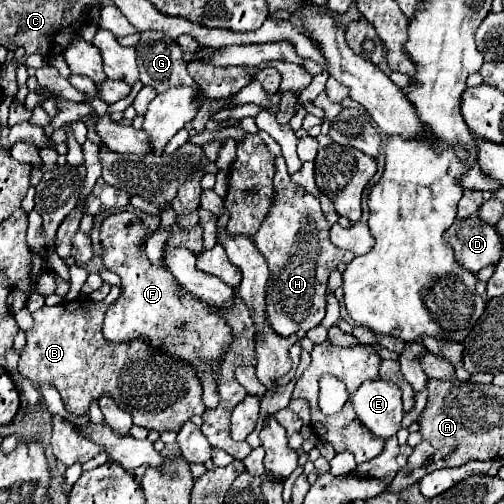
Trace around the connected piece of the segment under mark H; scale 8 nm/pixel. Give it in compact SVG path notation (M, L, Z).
M277 156L275 168L271 212L265 216L253 242L265 256L271 272L271 280L267 282L269 322L279 336L289 336L299 330L311 330L323 320L327 278L339 264L347 264L353 254L339 250L329 242L331 224L323 216L319 200L291 182L283 156Z

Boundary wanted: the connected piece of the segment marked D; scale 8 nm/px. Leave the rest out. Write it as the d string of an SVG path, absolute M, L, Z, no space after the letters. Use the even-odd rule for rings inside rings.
M477 216L455 220L443 236L457 256L457 262L477 274L489 264L497 264L503 254L503 244L493 226L485 224Z

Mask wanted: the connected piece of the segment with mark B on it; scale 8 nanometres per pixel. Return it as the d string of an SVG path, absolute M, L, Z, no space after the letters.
M111 286L109 298L101 302L77 298L37 310L19 358L19 376L37 386L45 382L55 386L71 416L83 416L93 402L99 402L99 396L111 396L119 408L133 416L135 426L179 432L191 416L205 412L199 376L191 364L153 348L147 340L115 344L103 338L103 318L115 292L119 286Z

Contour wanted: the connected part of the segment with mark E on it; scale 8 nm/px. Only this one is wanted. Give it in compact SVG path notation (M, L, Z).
M367 380L355 394L353 404L359 420L381 438L391 438L401 424L401 390L385 380Z

